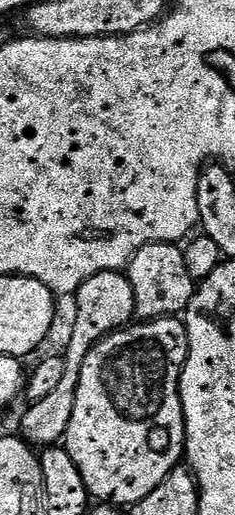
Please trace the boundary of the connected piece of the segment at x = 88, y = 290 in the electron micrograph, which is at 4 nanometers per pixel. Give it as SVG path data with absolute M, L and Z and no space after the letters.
M101 271L100 274L92 276L76 292L74 301L76 301L74 327L68 347L63 354L64 378L55 392L44 397L42 402L31 404L22 417L21 438L34 447L53 446L65 438L68 422L72 419L72 412L75 409L76 389L79 387L83 361L99 340L106 338L113 331L121 330L135 316L135 294L132 292L130 279L119 271Z

